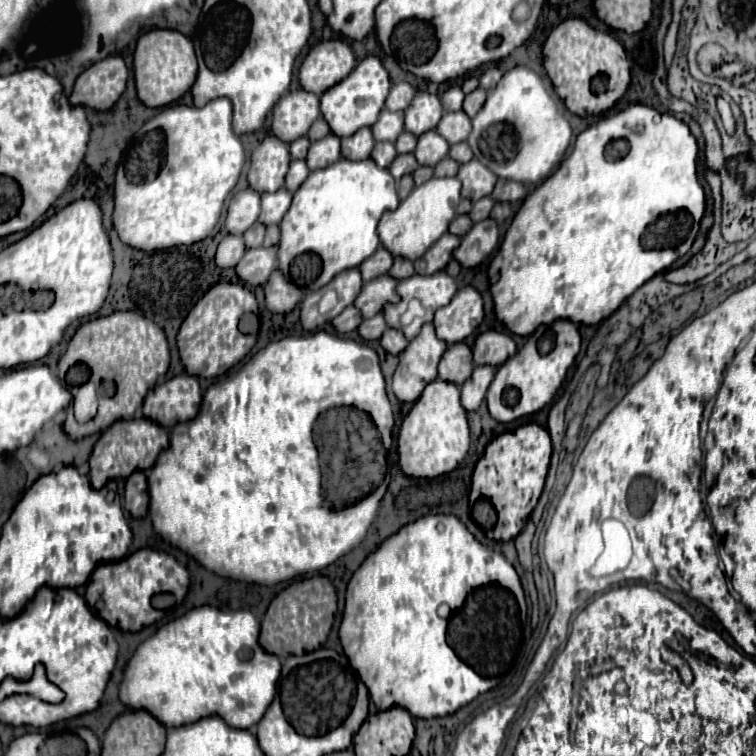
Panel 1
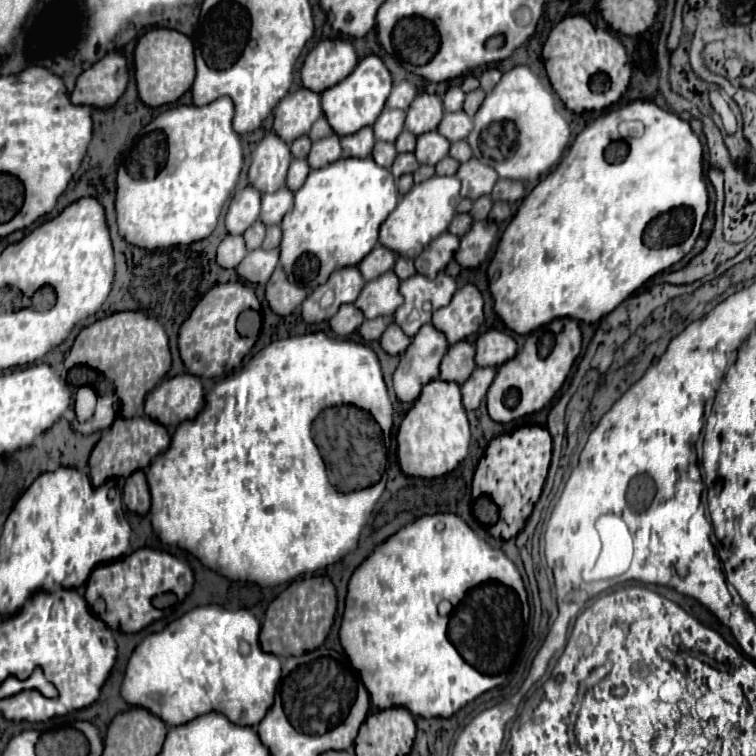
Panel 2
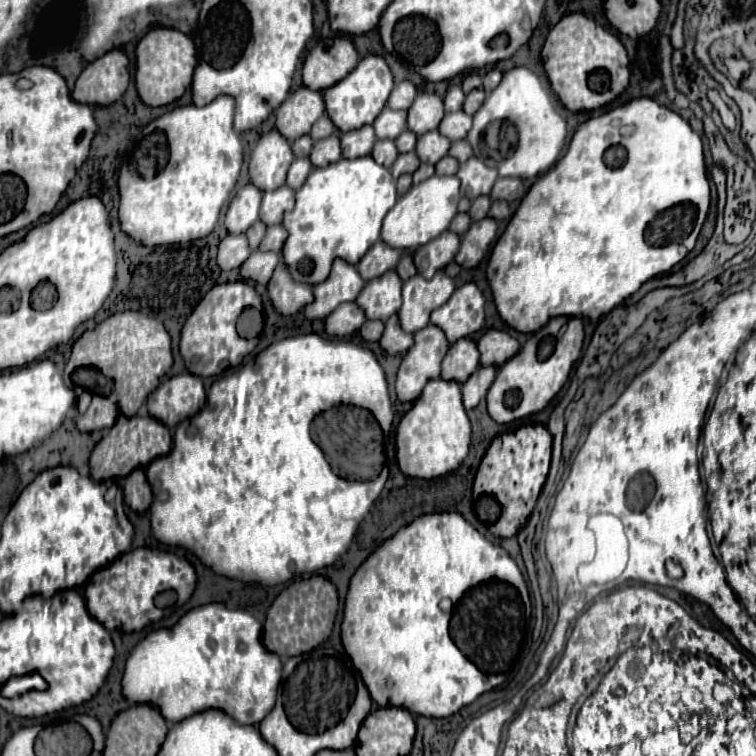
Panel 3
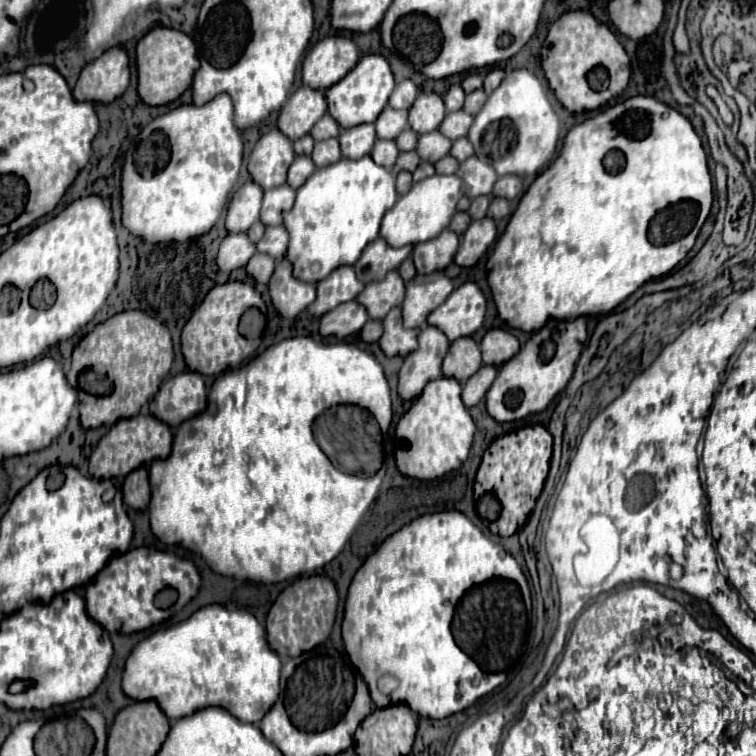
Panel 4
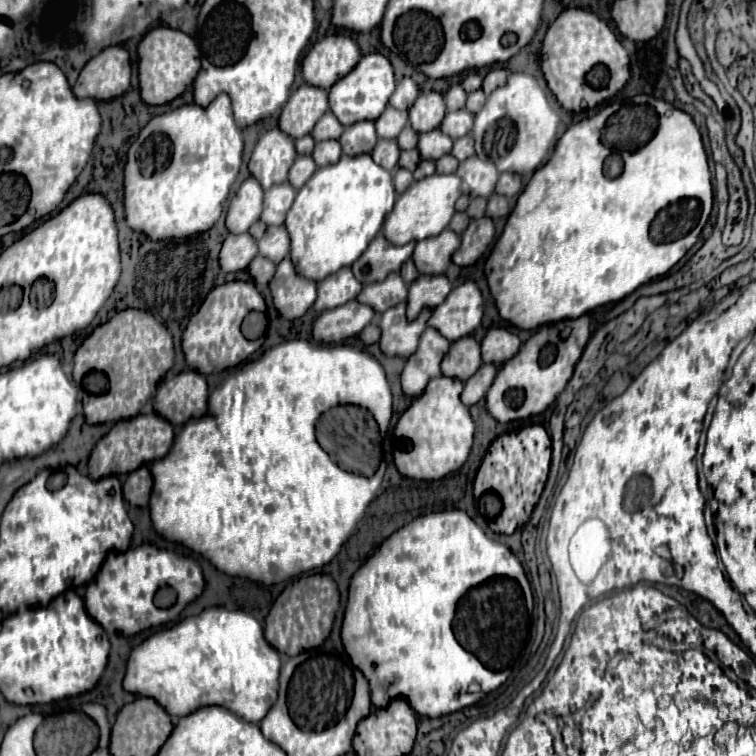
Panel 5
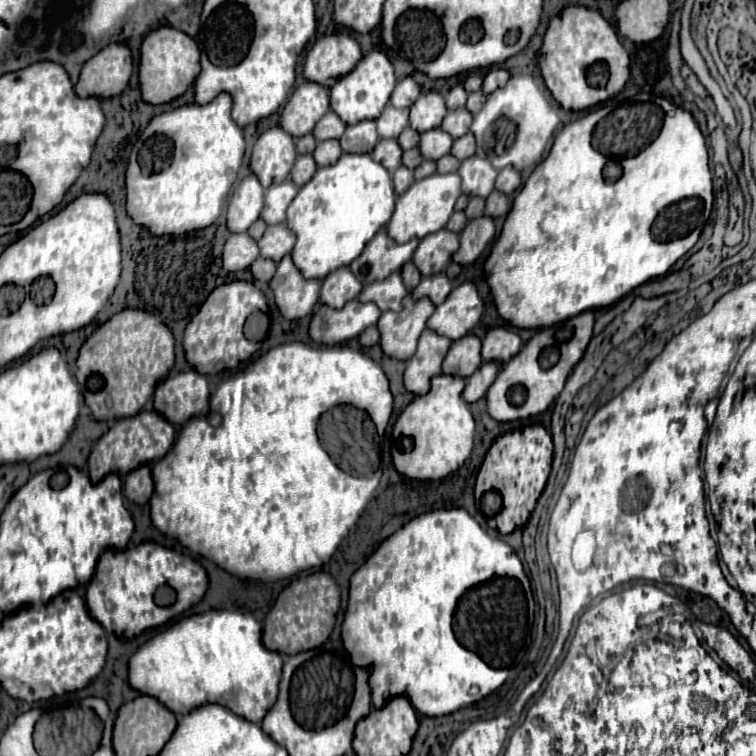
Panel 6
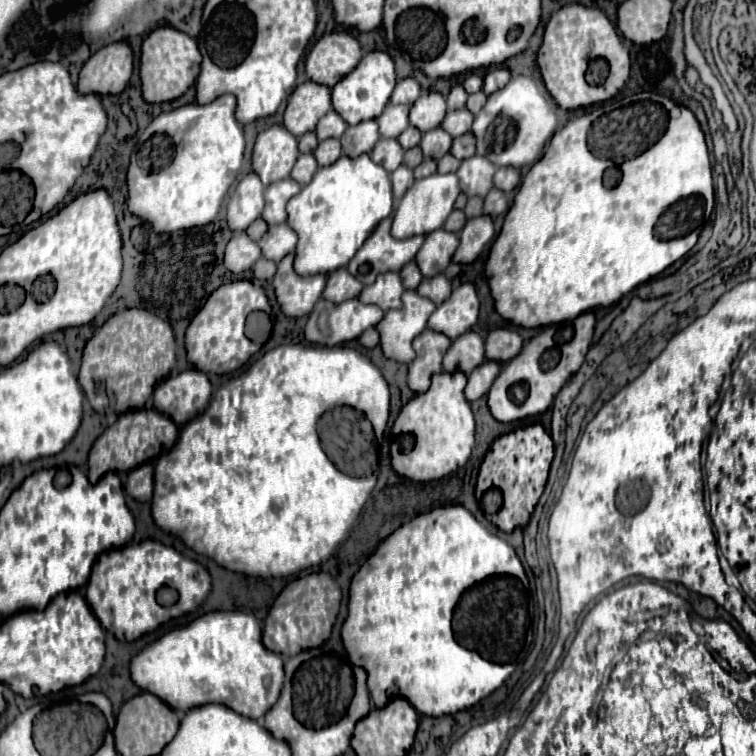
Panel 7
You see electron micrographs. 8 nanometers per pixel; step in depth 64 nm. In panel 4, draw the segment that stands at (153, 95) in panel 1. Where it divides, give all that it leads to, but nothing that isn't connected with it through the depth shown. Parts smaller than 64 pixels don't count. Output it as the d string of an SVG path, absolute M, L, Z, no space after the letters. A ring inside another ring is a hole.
M154 28L150 30L136 46L136 64L138 64L138 94L150 106L168 104L184 94L190 88L196 68L200 66L196 58L196 46L180 30L174 28Z

